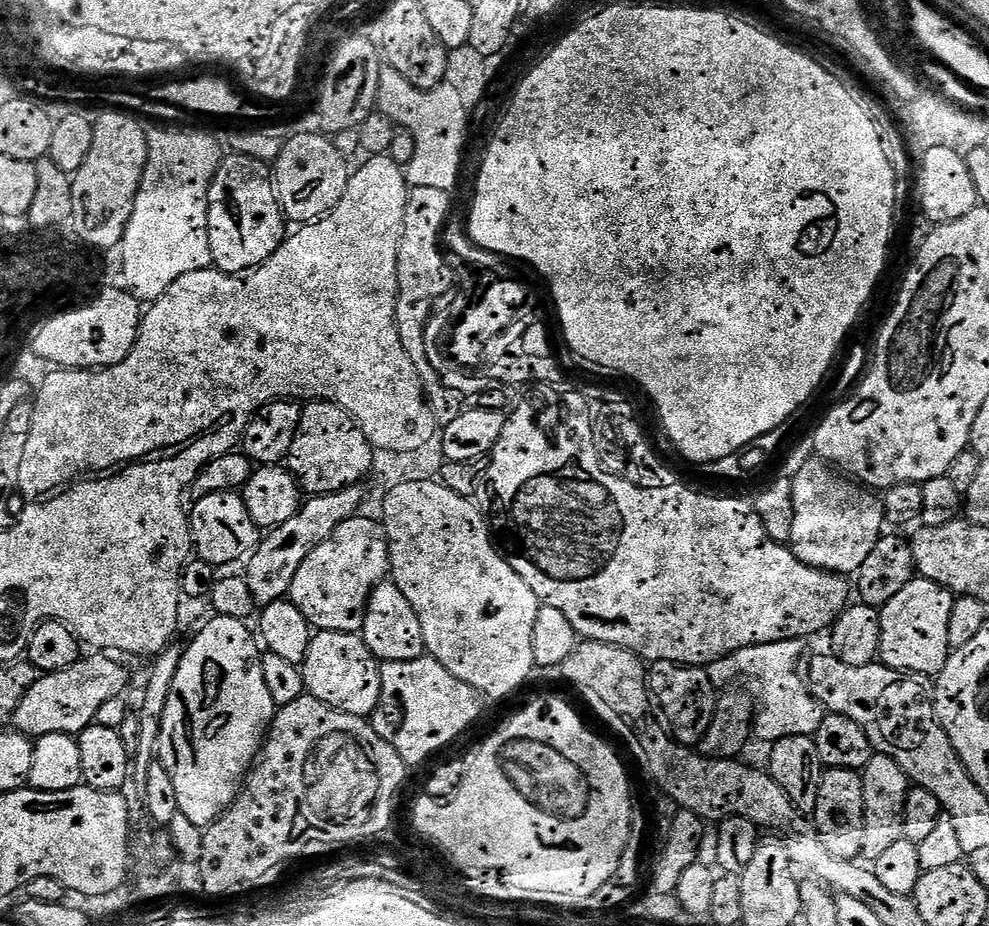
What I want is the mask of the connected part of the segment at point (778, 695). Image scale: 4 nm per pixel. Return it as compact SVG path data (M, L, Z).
M784 636L775 640L761 641L759 644L744 645L726 655L713 659L707 665L708 677L713 687L716 688L729 685L726 683L736 674L746 673L750 676L756 676L760 684L760 700L758 696L754 724L758 734L760 732L764 736L772 736L771 738L779 738L786 735L813 735L815 727L820 724L820 720L824 715L823 709L818 709L820 707L819 701L814 698L805 677L796 672L796 662L799 660L802 650L794 640L796 639Z

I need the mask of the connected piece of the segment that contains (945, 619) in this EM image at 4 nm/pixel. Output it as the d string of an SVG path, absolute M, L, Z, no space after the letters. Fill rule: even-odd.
M914 578L880 609L879 659L889 668L921 672L935 677L944 669L950 655L950 610L954 596L943 584Z

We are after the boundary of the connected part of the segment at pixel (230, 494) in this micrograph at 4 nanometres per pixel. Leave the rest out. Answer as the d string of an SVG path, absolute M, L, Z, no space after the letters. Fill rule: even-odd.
M239 491L211 492L199 497L195 503L190 508L192 547L195 555L200 555L206 563L219 566L240 560L260 543L261 529L257 528L254 518L250 518L250 510L246 510L246 502Z

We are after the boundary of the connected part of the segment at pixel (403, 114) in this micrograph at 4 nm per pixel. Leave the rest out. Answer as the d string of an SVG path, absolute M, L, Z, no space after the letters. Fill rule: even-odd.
M384 66L380 69L380 89L376 102L379 111L383 112L393 125L414 134L414 158L406 166L409 189L429 188L451 193L456 179L460 176L460 155L464 152L464 139L468 136L470 118L470 112L462 106L457 91L446 83L439 84L437 88L422 90L406 82L402 74Z

